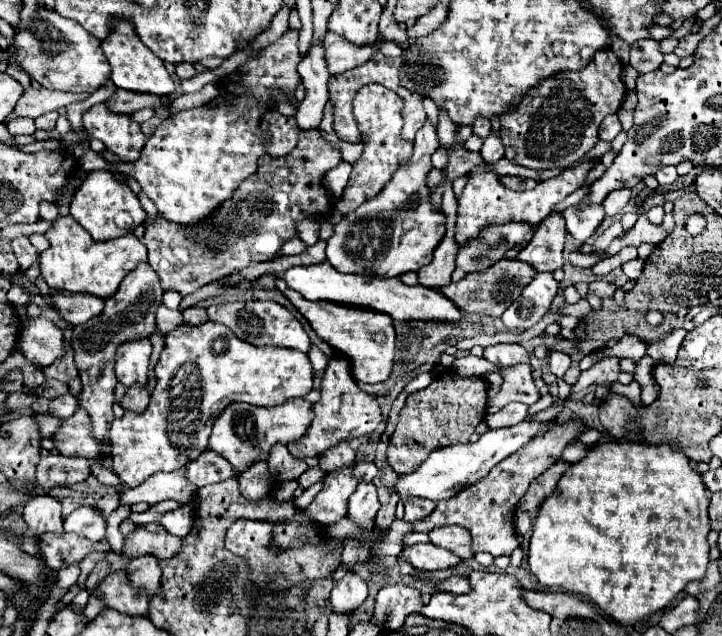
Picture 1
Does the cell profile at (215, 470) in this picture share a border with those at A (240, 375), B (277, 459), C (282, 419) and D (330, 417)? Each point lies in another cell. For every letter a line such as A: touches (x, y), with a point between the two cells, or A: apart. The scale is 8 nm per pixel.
A: touches (196, 458)
B: apart
C: touches (222, 458)
D: apart

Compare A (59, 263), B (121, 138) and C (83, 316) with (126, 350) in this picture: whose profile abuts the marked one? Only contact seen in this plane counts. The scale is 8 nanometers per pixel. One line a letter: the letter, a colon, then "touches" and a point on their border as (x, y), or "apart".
A: apart
B: apart
C: apart

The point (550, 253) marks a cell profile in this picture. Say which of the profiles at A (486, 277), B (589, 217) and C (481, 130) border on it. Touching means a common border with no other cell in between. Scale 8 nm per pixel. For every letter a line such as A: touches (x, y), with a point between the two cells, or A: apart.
A: touches (528, 264)
B: touches (565, 223)
C: apart

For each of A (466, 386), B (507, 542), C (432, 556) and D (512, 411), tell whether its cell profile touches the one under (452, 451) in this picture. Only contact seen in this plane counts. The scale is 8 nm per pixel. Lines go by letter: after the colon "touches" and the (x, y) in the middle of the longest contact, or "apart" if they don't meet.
A: touches (429, 454)
B: touches (496, 464)
C: apart
D: touches (507, 426)

